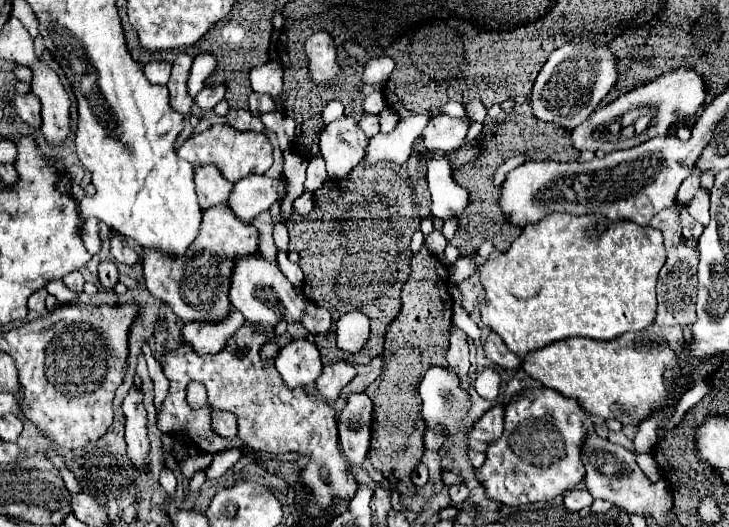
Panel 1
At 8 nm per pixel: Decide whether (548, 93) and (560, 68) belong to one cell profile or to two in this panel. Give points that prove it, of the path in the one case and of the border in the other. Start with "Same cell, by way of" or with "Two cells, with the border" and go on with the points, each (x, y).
Same cell, by way of (561, 82)

